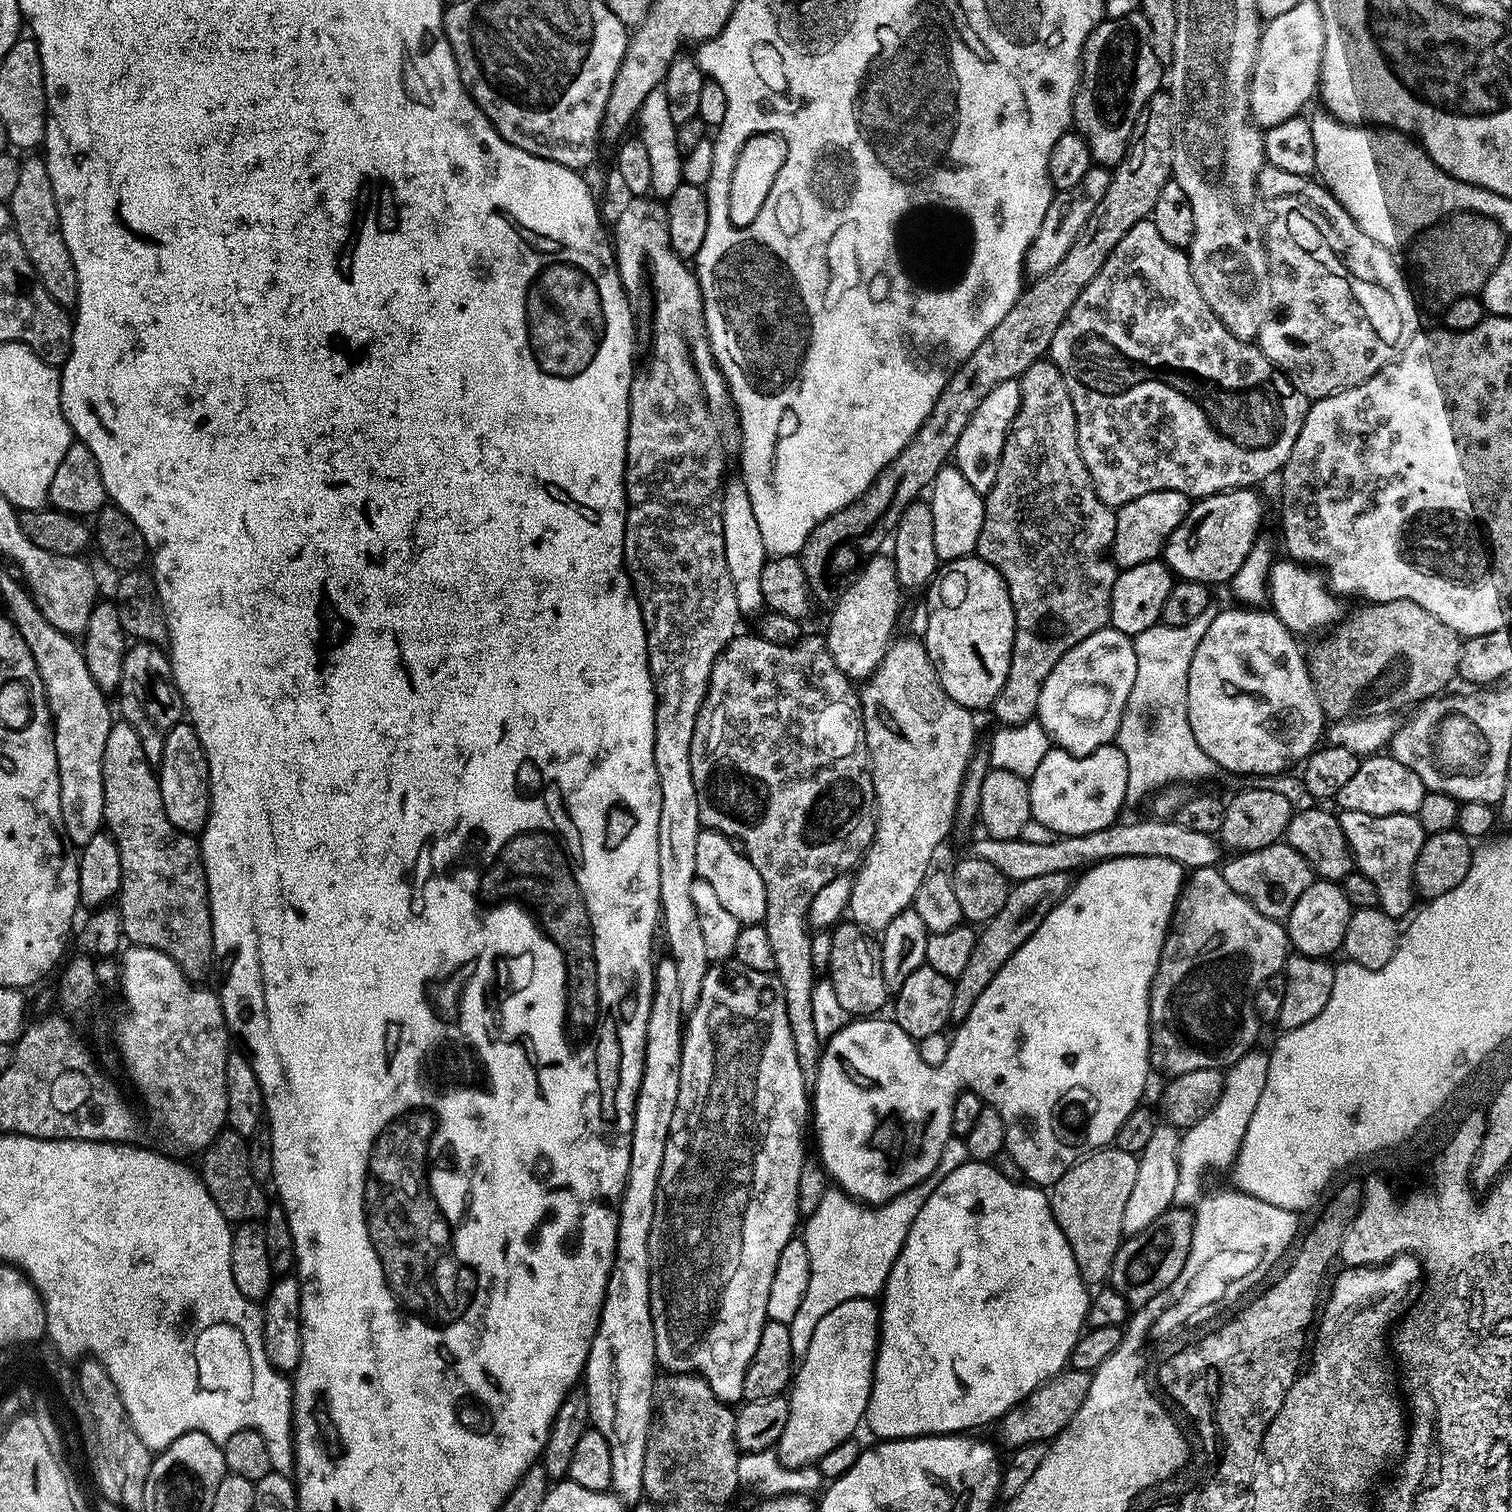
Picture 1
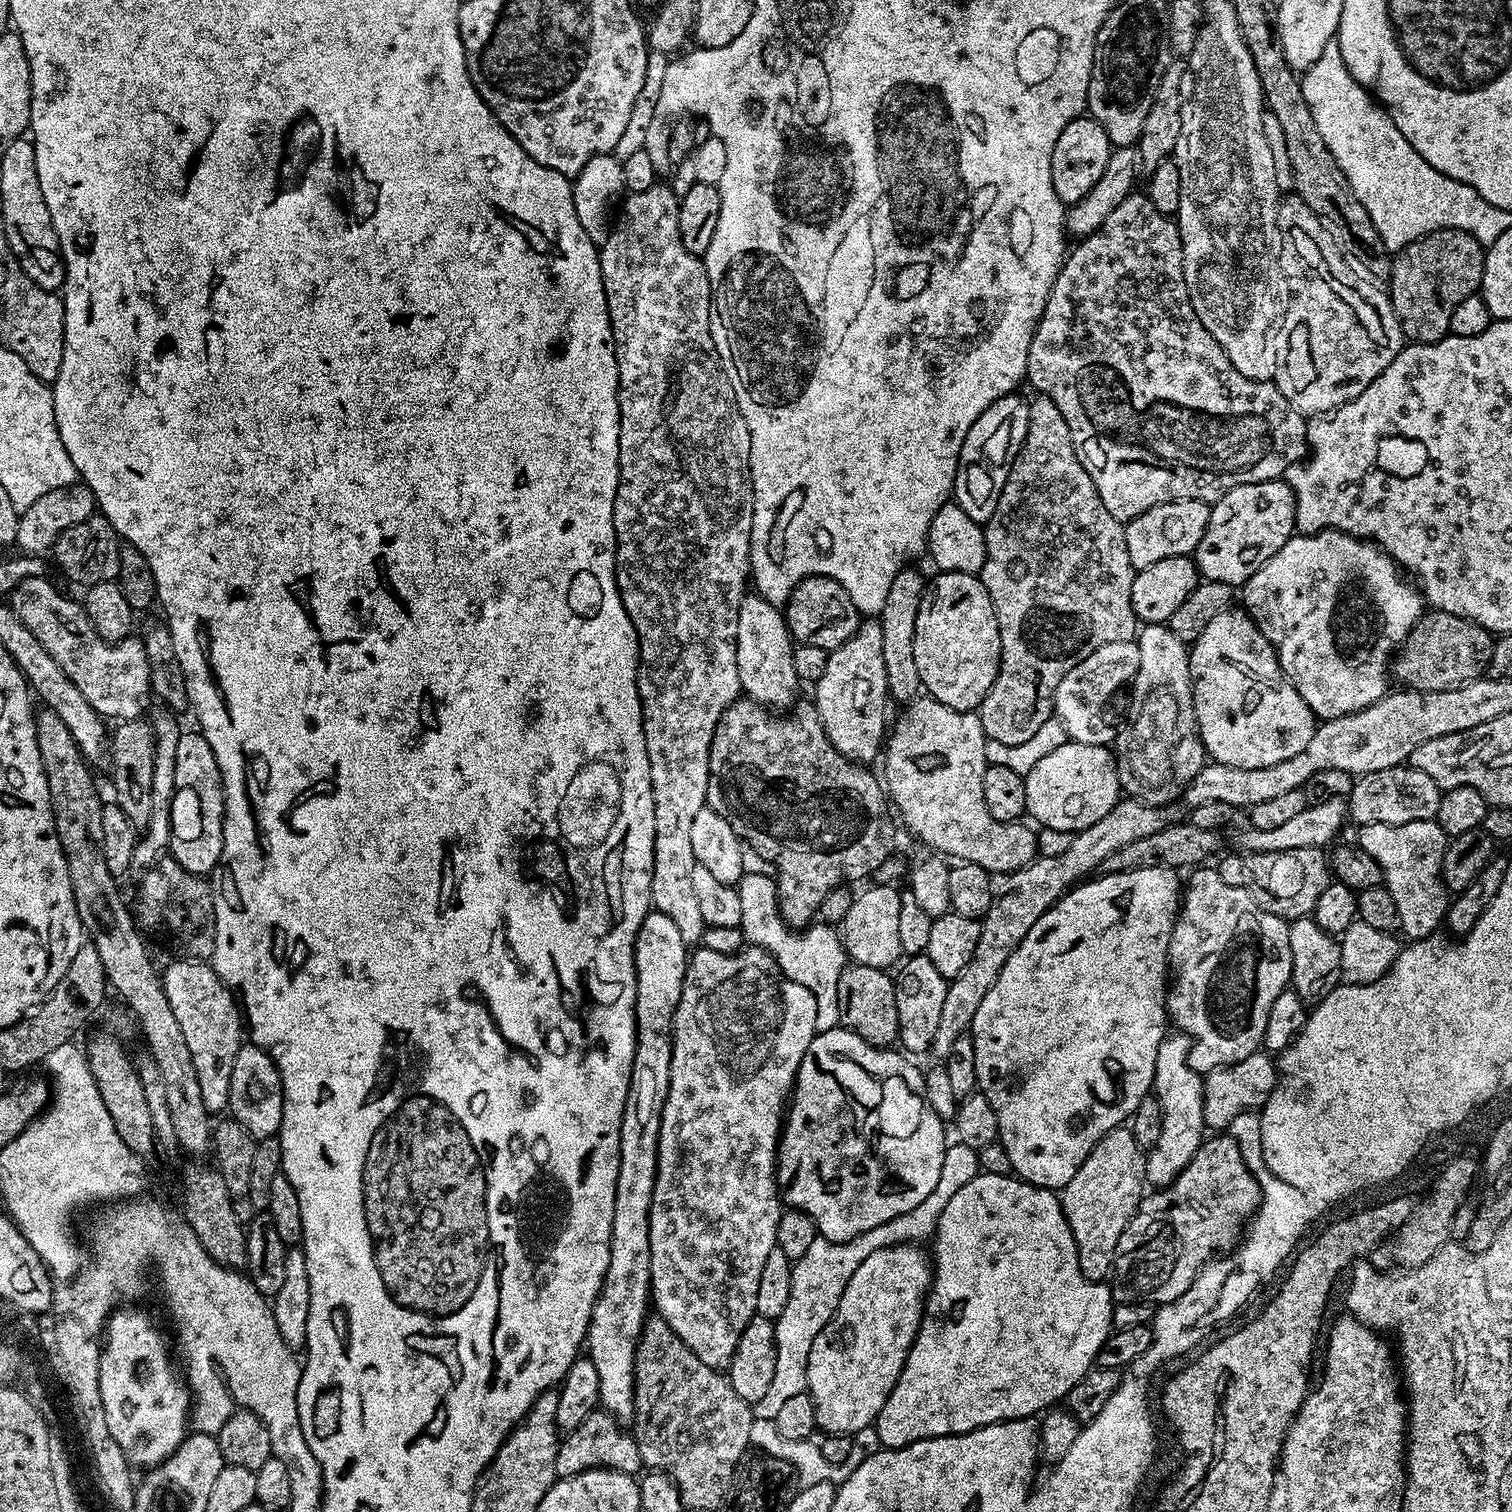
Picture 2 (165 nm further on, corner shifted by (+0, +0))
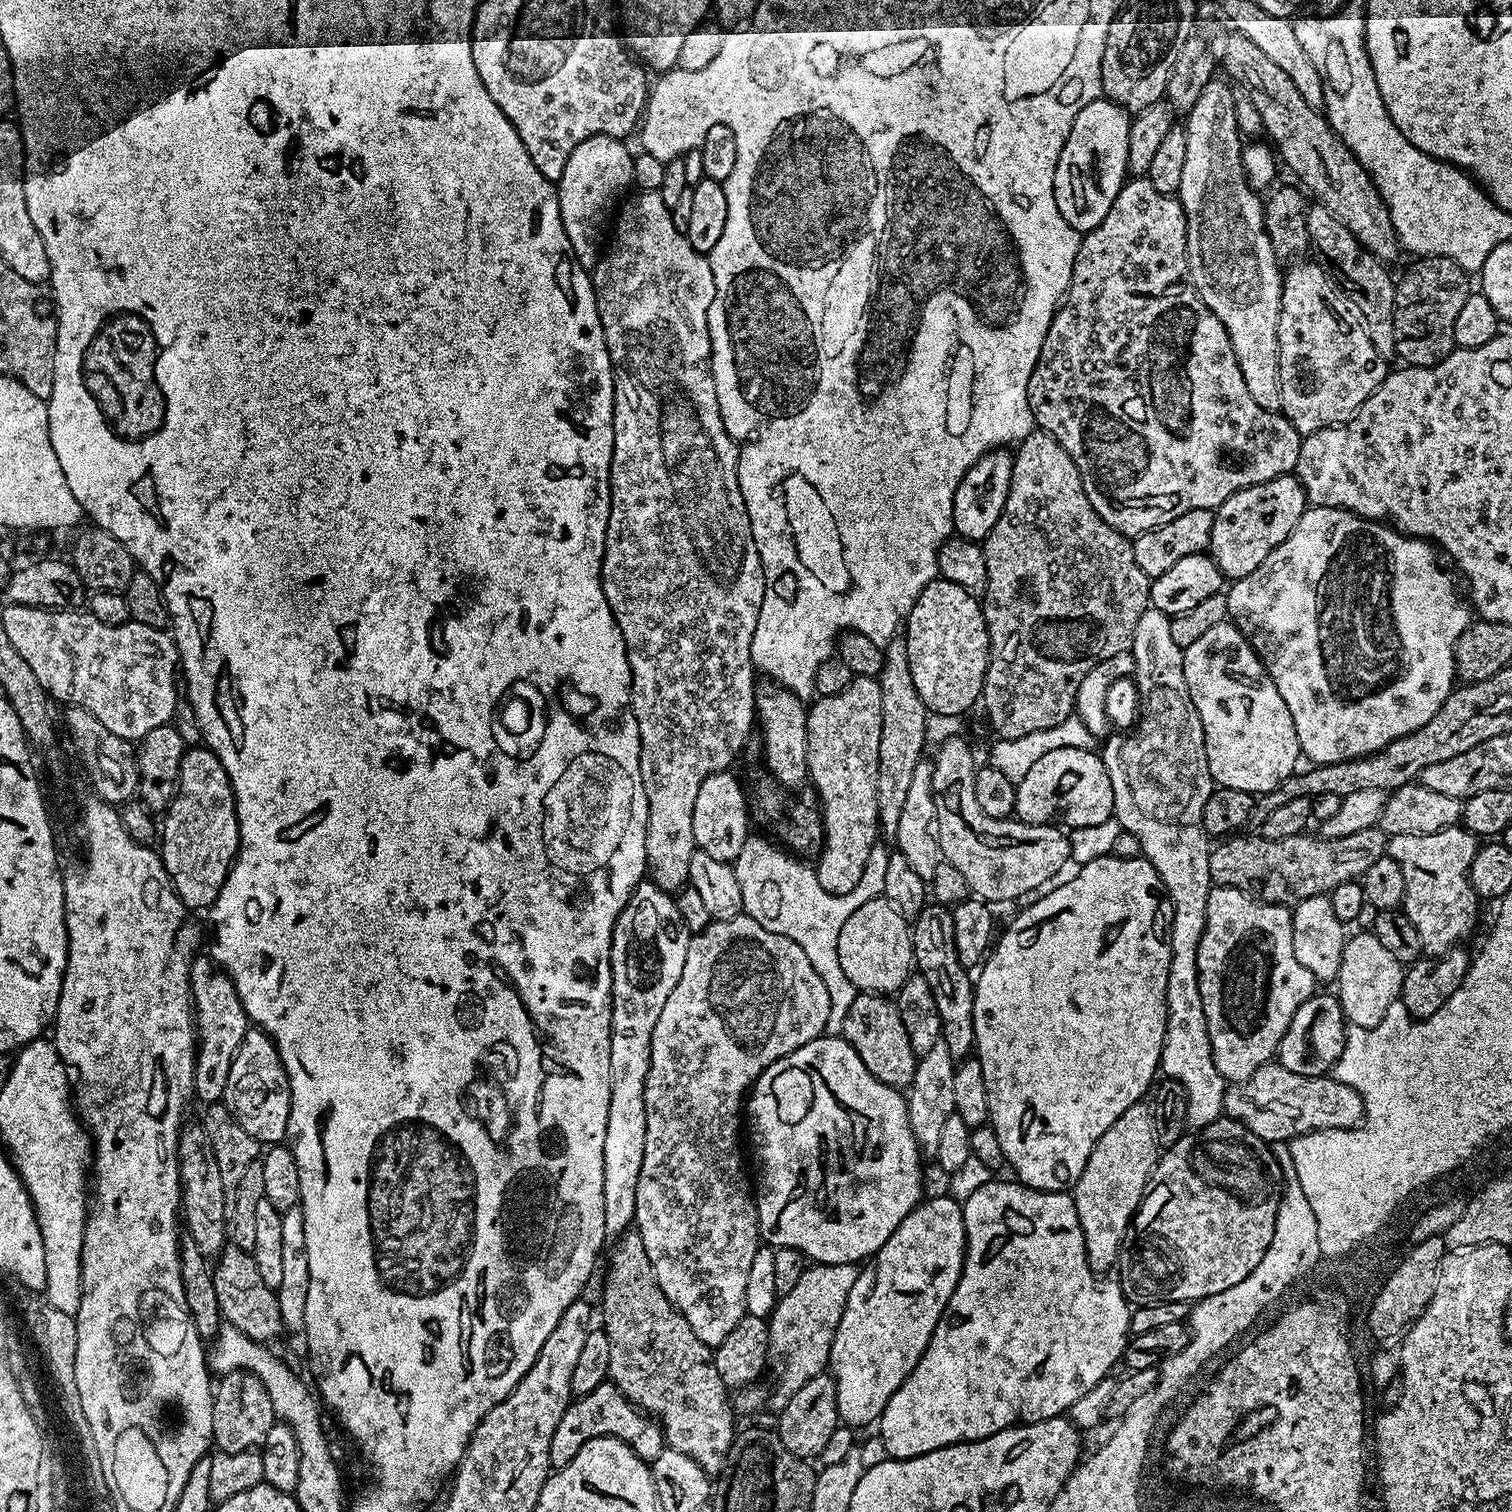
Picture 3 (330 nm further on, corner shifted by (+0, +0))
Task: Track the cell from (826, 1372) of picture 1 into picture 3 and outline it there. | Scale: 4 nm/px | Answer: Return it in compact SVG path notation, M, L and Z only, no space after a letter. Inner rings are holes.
M951 1194L927 1200L917 1204L915 1210L902 1218L898 1230L894 1230L875 1256L857 1271L850 1298L846 1298L844 1313L836 1327L828 1355L828 1368L836 1379L836 1401L841 1425L864 1428L879 1421L880 1415L886 1410L886 1402L890 1402L898 1386L906 1382L922 1358L934 1334L934 1326L950 1302L954 1286L958 1286L964 1265L964 1210L961 1201Z

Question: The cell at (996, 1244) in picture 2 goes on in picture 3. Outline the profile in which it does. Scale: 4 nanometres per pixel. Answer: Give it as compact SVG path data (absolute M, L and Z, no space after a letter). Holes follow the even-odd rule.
M993 1178L986 1186L978 1186L978 1190L974 1190L974 1194L963 1201L964 1265L958 1278L958 1286L954 1286L954 1294L950 1294L950 1302L934 1326L934 1334L922 1358L916 1363L906 1382L898 1386L890 1402L886 1402L886 1410L878 1421L879 1438L885 1443L889 1457L893 1460L909 1460L951 1444L981 1440L990 1434L998 1434L998 1430L1006 1430L1013 1424L1033 1424L1039 1420L1065 1415L1074 1406L1074 1402L1078 1402L1082 1394L1094 1390L1094 1386L1098 1386L1098 1382L1111 1373L1108 1371L1115 1366L1116 1360L1118 1364L1123 1357L1124 1348L1130 1339L1130 1304L1124 1299L1119 1279L1105 1278L1090 1270L1086 1262L1086 1246L1082 1238L1082 1226L1078 1222L1078 1210L1071 1195L1068 1192L1039 1192L1037 1188L1028 1188L1025 1184L1009 1180Z

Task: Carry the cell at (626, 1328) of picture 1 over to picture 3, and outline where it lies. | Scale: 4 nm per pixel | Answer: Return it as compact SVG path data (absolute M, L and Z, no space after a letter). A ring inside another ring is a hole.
M642 882L626 902L610 946L612 971L612 1037L610 1038L610 1118L606 1122L604 1147L604 1235L619 1238L633 1227L636 1219L638 1174L646 1150L646 1074L650 1070L650 1046L654 1022L666 1006L682 966L690 933L675 899L651 882Z

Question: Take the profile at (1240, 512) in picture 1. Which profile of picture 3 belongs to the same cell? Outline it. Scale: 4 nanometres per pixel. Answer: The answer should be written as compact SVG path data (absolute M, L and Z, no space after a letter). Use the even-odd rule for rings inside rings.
M1295 475L1275 476L1261 484L1238 490L1214 512L1214 526L1208 548L1220 573L1229 581L1240 580L1258 570L1262 562L1298 526L1306 507L1304 488Z

